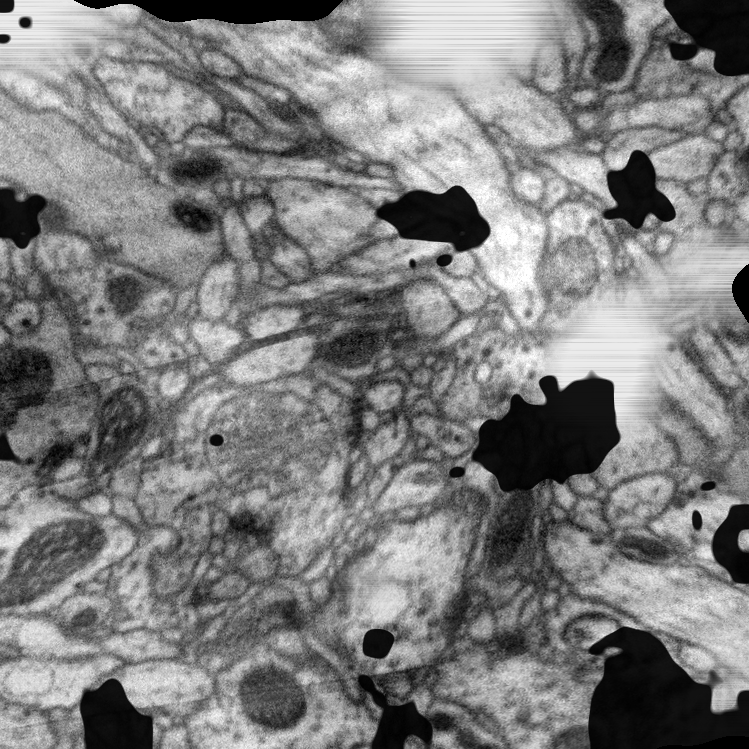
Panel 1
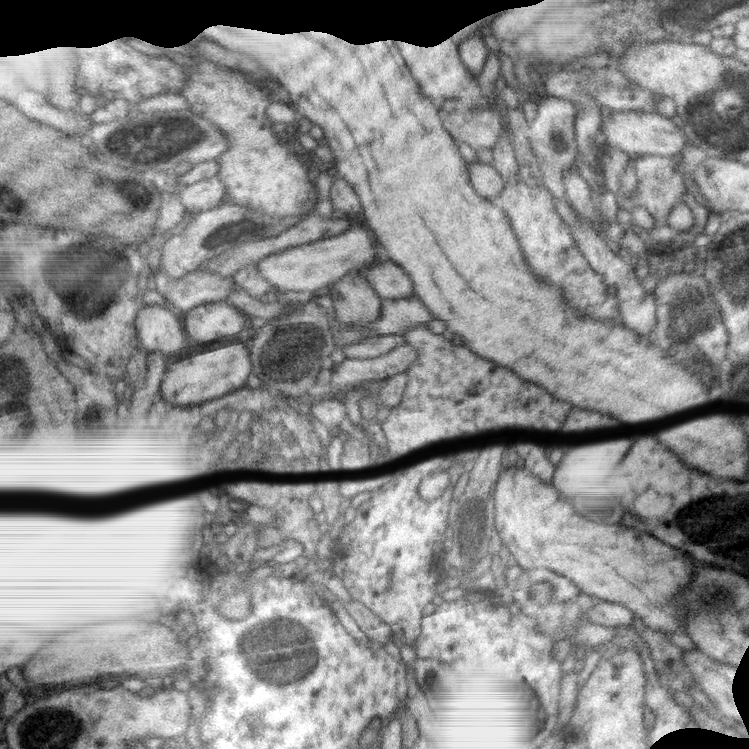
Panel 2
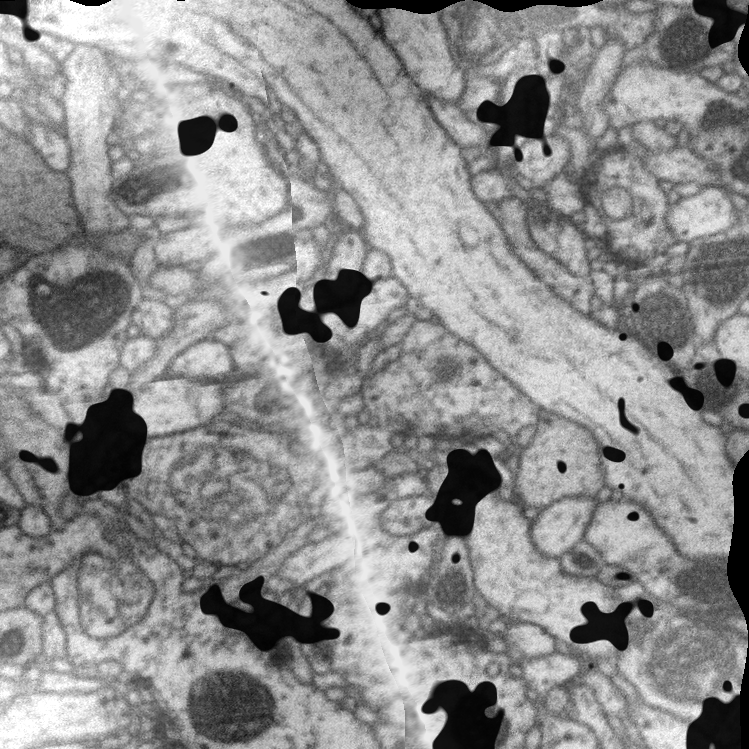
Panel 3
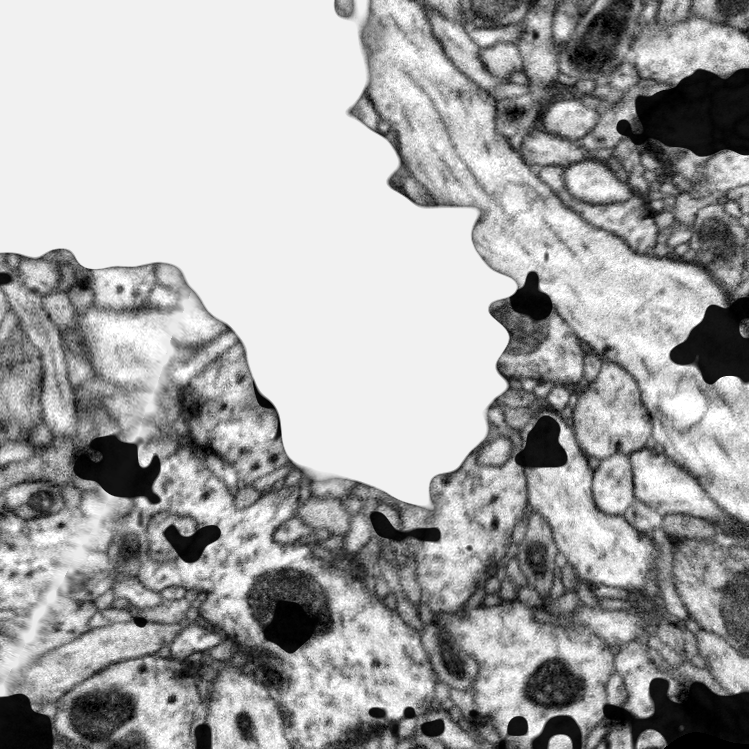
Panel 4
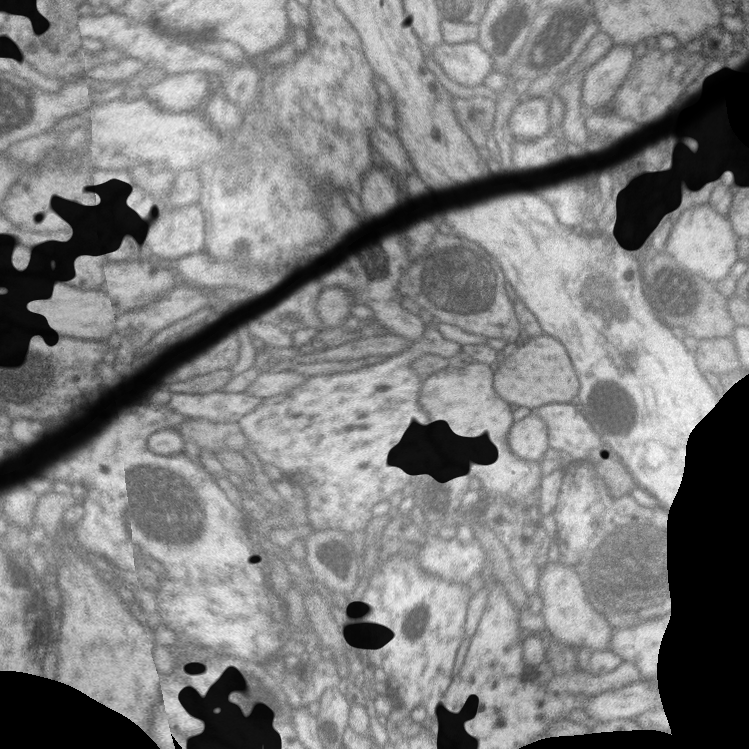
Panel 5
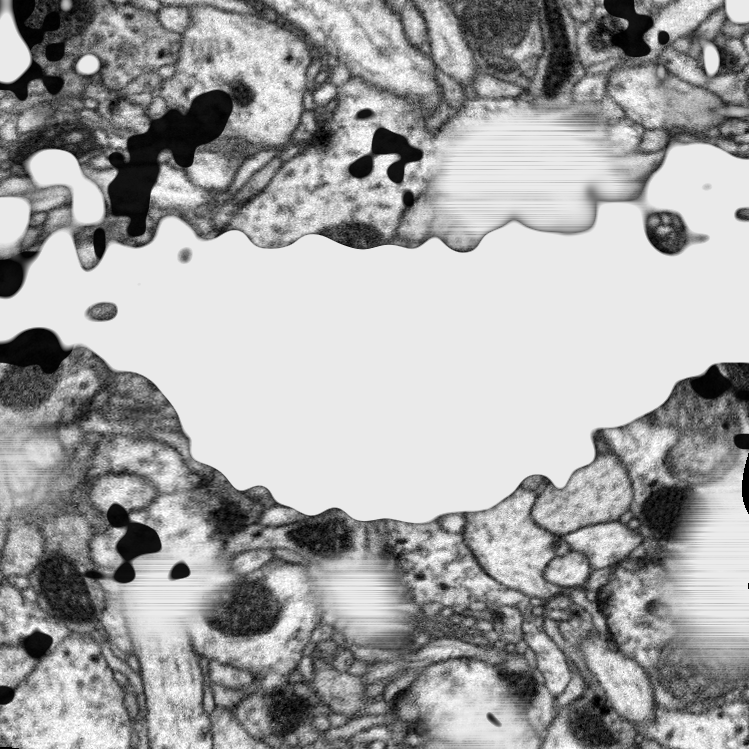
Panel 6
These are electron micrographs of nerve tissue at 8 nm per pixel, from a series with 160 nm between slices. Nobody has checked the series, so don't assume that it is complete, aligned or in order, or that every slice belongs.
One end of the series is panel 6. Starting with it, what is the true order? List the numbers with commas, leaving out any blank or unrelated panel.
6, 5, 4, 3, 2, 1

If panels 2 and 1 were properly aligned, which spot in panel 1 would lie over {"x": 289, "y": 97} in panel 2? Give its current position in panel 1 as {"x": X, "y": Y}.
{"x": 303, "y": 127}

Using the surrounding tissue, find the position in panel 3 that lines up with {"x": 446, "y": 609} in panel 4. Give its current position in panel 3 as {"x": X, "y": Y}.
{"x": 383, "y": 698}

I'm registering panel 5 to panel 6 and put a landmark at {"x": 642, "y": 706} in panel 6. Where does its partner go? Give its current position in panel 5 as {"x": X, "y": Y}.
{"x": 574, "y": 613}

